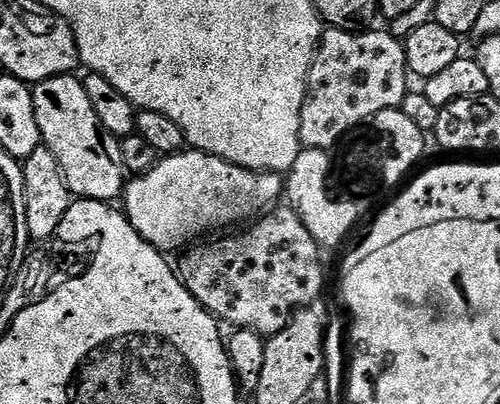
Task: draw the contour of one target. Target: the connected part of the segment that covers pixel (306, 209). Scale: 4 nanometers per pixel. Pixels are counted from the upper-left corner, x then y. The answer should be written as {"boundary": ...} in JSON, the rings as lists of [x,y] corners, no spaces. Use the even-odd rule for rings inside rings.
{"boundary":[[[304,148],[294,158],[294,166],[286,174],[286,200],[290,207],[302,218],[306,230],[314,234],[321,249],[336,248],[348,236],[348,231],[356,224],[356,208],[348,200],[335,200],[328,193],[328,171],[332,160],[323,148]]]}

